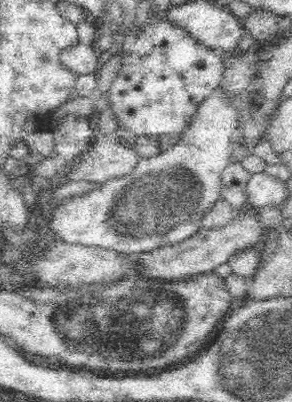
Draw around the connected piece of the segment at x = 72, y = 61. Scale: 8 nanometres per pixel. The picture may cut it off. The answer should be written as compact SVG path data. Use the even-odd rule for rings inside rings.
M75 42L69 48L61 48L57 54L59 65L78 75L97 74L100 67L97 58L90 45L79 42Z

